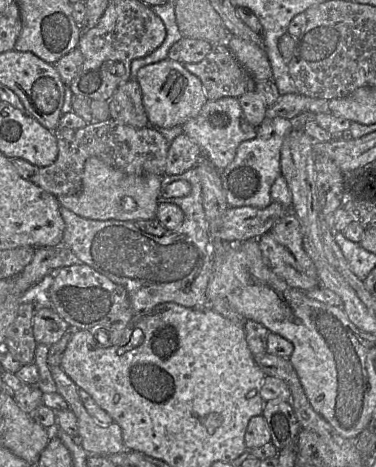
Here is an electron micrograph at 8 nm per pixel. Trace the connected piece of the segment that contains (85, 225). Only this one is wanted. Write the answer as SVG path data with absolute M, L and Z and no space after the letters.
M193 167L182 174L163 176L161 192L170 183L178 180L188 181L191 185L191 192L185 197L160 196L160 202L180 207L184 213L184 220L177 229L167 231L163 236L148 234L133 221L86 219L60 206L61 216L65 222L63 245L72 250L78 262L92 267L114 283L124 287L135 314L151 310L163 303L175 303L188 308L201 308L208 305L207 287L212 272L212 242L203 205L201 181L196 168Z

